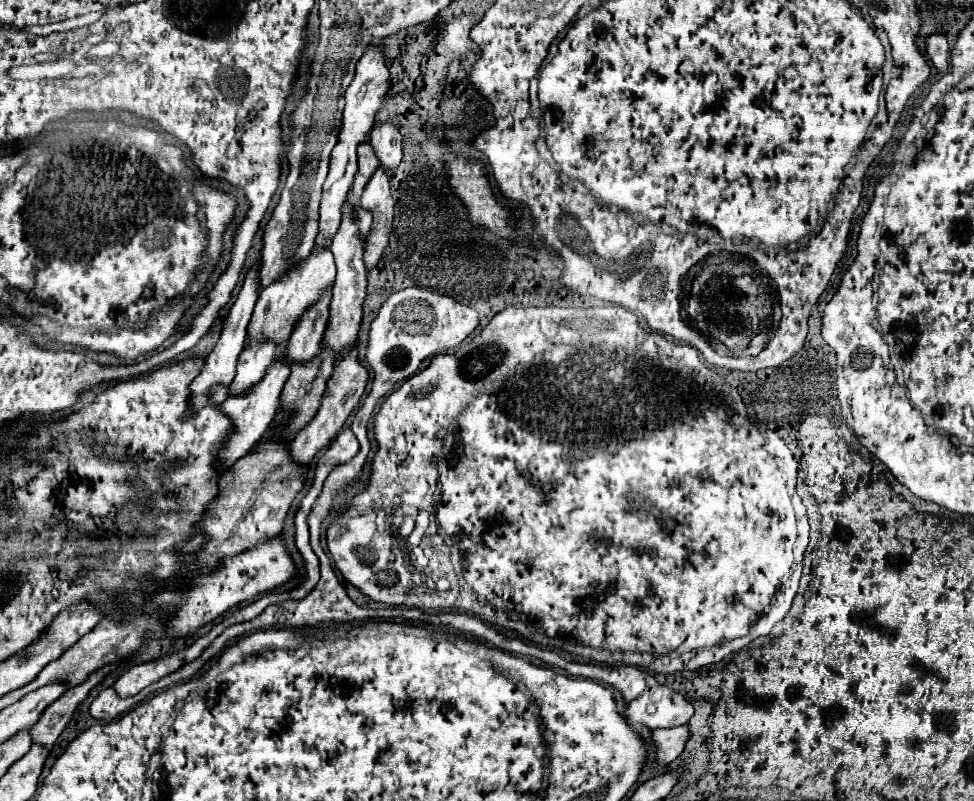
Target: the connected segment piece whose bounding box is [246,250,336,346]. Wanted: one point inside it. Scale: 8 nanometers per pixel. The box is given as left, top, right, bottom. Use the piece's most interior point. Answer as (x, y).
(278, 309)

